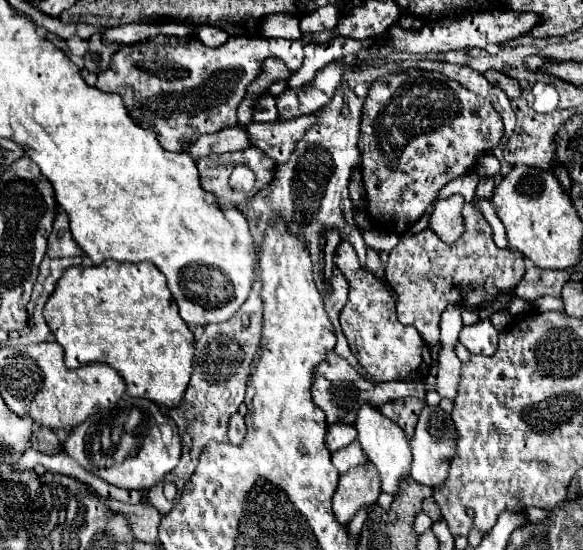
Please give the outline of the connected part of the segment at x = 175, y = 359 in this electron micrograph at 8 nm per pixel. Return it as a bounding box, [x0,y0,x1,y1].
[45,260,195,410]

